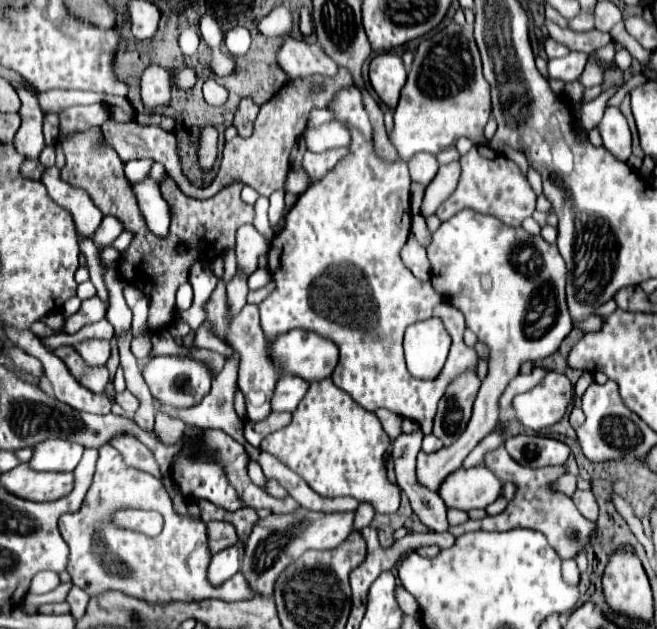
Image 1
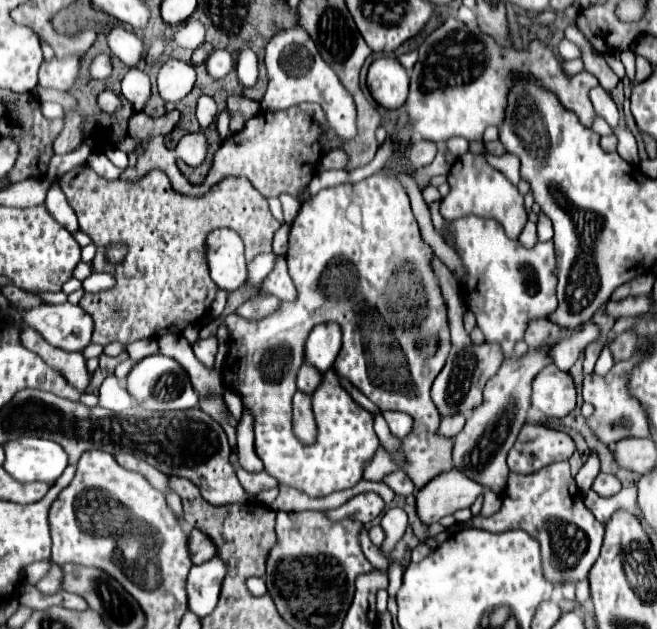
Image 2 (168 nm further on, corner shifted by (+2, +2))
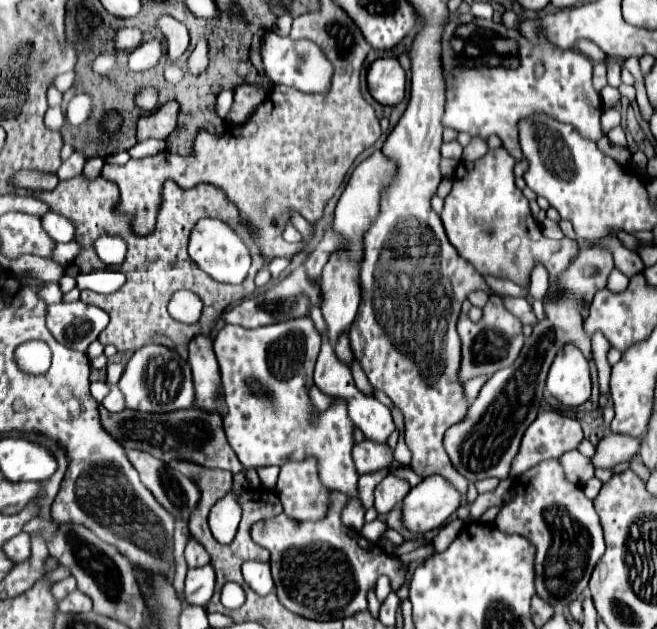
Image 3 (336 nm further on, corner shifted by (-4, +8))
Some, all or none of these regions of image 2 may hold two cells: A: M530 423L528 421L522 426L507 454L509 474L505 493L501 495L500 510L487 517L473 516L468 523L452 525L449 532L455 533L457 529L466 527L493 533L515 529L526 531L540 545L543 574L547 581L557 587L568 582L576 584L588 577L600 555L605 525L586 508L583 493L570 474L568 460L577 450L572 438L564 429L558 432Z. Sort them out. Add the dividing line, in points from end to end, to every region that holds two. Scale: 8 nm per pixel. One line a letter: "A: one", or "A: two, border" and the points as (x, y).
A: two, border (567, 461), (561, 460), (543, 465), (532, 473), (509, 471)

